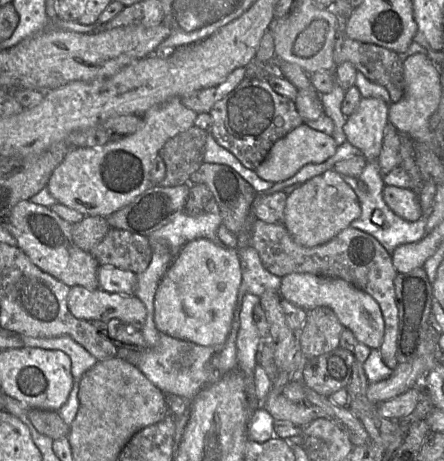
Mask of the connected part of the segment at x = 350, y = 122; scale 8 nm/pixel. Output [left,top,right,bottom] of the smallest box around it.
[346,97,389,161]

